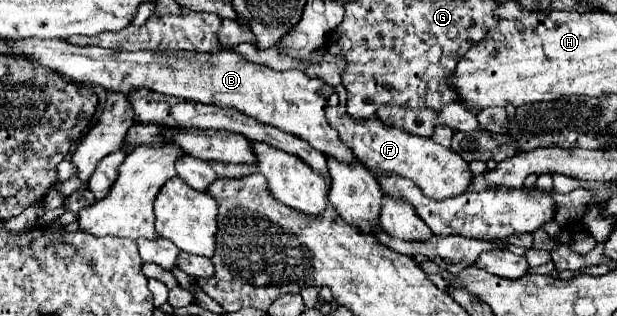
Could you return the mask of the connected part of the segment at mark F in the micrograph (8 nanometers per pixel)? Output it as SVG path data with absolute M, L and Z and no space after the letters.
M328 107L326 109L326 119L336 127L340 139L356 151L356 157L362 163L368 163L368 167L376 167L376 171L384 173L394 173L400 177L406 177L416 183L424 191L424 195L432 199L444 199L452 197L458 193L464 193L468 183L470 183L470 169L464 159L460 159L458 153L452 149L446 149L438 143L434 143L430 137L420 137L406 133L396 127L388 127L382 119L352 119L344 107Z

